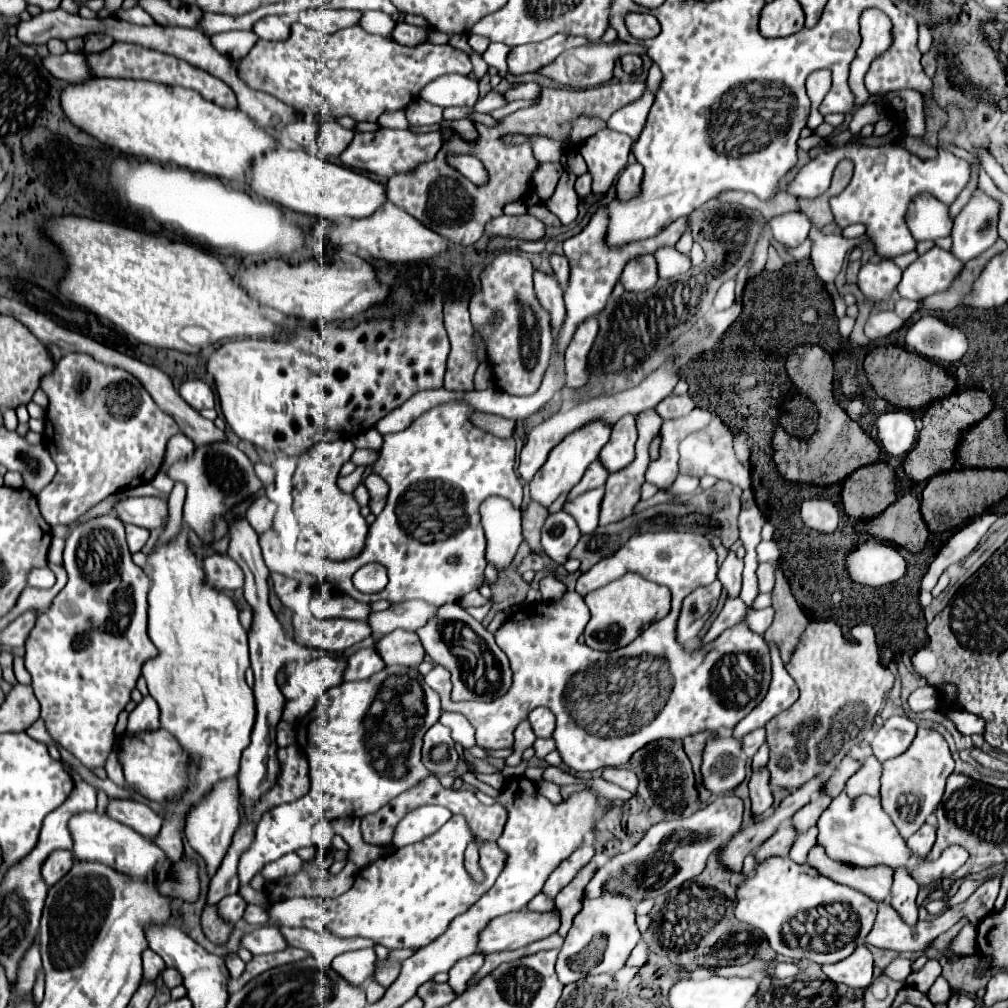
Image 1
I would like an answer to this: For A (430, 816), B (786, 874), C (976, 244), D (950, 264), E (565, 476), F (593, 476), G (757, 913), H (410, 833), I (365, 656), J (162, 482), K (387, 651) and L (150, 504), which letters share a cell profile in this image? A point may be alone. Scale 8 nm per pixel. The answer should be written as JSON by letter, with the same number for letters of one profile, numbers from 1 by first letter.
{"A":1,"B":2,"C":3,"D":4,"E":5,"F":6,"G":2,"H":1,"I":7,"J":8,"K":9,"L":10}

